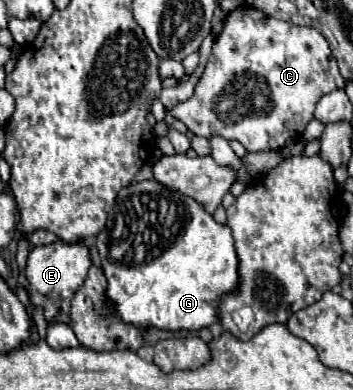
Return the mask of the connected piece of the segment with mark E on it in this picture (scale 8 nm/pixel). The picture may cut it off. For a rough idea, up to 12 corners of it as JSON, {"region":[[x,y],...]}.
{"region":[[87,244],[29,252],[25,292],[47,324],[69,324]]}

